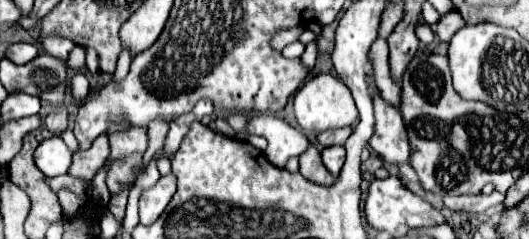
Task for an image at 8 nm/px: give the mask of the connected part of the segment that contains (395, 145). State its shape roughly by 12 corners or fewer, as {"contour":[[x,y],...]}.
{"contour":[[368,76],[374,134],[368,142],[386,164],[408,162],[404,120]]}

